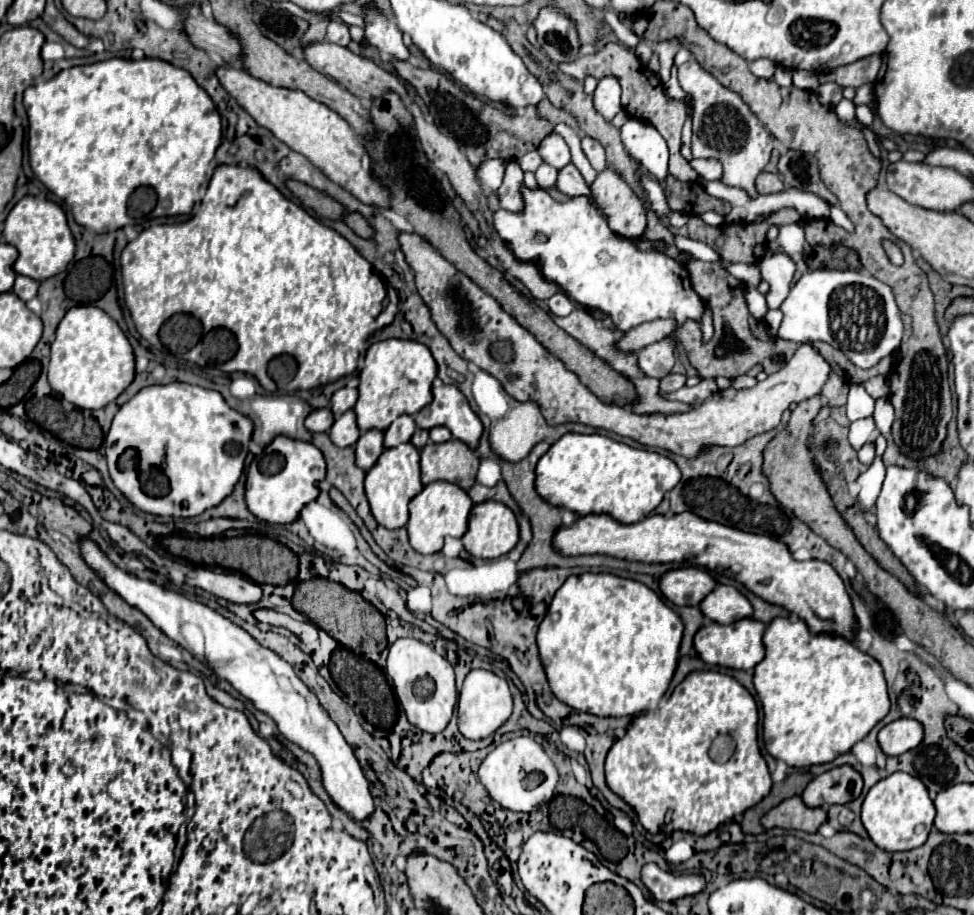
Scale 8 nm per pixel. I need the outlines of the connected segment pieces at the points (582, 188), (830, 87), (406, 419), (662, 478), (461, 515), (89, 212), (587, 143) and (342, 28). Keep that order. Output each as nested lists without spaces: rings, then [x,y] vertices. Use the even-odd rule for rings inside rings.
[[[568,164],[566,168],[562,168],[558,172],[558,190],[564,192],[566,196],[570,198],[576,198],[576,196],[586,196],[590,200],[592,206],[596,206],[594,198],[592,198],[592,190],[590,186],[584,182],[582,174],[576,170],[574,164]]]
[[[822,84],[818,88],[818,96],[820,96],[822,104],[836,106],[842,100],[842,86],[838,86],[838,84]]]
[[[400,416],[400,418],[394,420],[394,424],[384,432],[384,446],[386,446],[386,448],[394,448],[394,446],[398,446],[398,444],[410,442],[414,430],[416,430],[414,418],[412,418],[412,416]]]
[[[568,432],[558,442],[554,442],[550,446],[550,450],[538,460],[534,484],[536,484],[538,496],[542,496],[548,504],[566,508],[578,516],[608,514],[622,524],[632,524],[632,522],[638,522],[640,518],[648,516],[662,502],[664,494],[678,484],[678,480],[680,480],[678,466],[670,458],[666,458],[658,452],[630,448],[630,446],[626,446],[622,442],[614,442],[612,438],[602,436],[602,434]]]
[[[432,482],[424,486],[424,490],[412,498],[410,502],[410,520],[406,524],[410,544],[418,554],[434,554],[440,552],[444,546],[446,536],[452,538],[462,538],[464,532],[468,530],[468,516],[472,510],[472,500],[456,484],[450,482]]]
[[[112,58],[106,62],[96,62],[92,66],[74,66],[70,70],[62,70],[52,80],[30,86],[24,92],[24,106],[26,106],[28,120],[30,120],[28,154],[30,154],[30,166],[32,166],[34,174],[50,192],[54,192],[58,198],[62,198],[66,202],[66,206],[74,214],[74,220],[80,226],[90,228],[98,234],[102,234],[106,230],[114,232],[114,230],[120,230],[120,228],[124,228],[128,224],[136,224],[136,222],[144,224],[152,216],[190,214],[192,206],[194,206],[194,194],[200,190],[204,176],[206,176],[206,168],[208,168],[210,160],[214,158],[216,148],[222,142],[222,122],[220,122],[220,116],[214,110],[214,102],[210,100],[206,90],[202,90],[186,70],[176,68],[170,62],[156,60],[156,58],[144,58],[138,62]]]
[[[584,136],[582,138],[582,150],[586,154],[586,158],[590,160],[590,164],[594,166],[594,170],[602,172],[606,168],[606,156],[604,156],[604,148],[598,140],[590,138],[590,136]]]
[[[330,22],[326,30],[326,40],[332,44],[346,46],[346,24],[342,22]]]

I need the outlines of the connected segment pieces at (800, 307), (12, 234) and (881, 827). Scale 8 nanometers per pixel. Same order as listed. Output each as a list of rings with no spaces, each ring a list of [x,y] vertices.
[[[812,270],[792,286],[780,310],[784,320],[778,328],[778,338],[798,344],[826,342],[842,350],[844,356],[862,370],[890,356],[904,334],[900,310],[894,304],[890,286],[874,280],[866,270]]]
[[[31,195],[24,196],[10,210],[6,224],[4,224],[4,240],[8,244],[16,246],[20,252],[20,256],[14,264],[16,274],[28,276],[36,282],[42,282],[46,278],[52,278],[52,276],[64,272],[66,266],[72,262],[74,250],[76,250],[74,236],[68,228],[64,210],[46,198]]]
[[[894,772],[870,788],[862,804],[862,824],[868,830],[872,842],[886,852],[906,852],[926,842],[936,808],[928,796],[928,788],[916,776],[906,772]]]

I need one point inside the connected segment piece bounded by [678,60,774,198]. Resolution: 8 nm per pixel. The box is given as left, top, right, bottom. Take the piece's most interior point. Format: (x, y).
(727, 129)

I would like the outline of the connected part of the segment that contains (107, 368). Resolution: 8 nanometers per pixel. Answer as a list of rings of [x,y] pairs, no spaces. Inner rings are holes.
[[[96,306],[70,308],[62,318],[50,348],[48,382],[78,408],[98,410],[114,402],[134,380],[134,352],[120,326]]]

